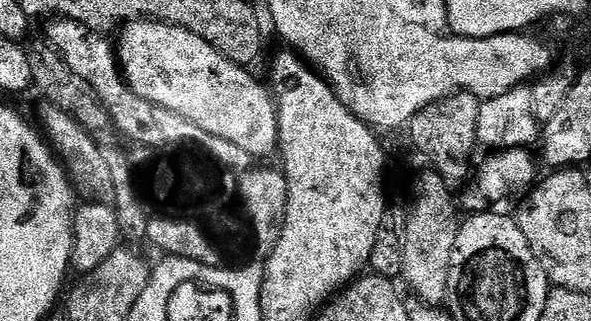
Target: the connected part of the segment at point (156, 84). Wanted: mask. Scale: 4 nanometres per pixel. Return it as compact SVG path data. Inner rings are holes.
M132 20L118 36L117 59L124 81L138 96L145 98L145 102L153 102L157 106L165 106L165 110L173 110L173 114L181 114L181 118L193 122L193 126L201 126L205 134L213 134L217 138L225 138L225 142L233 142L233 146L241 146L241 150L245 150L252 158L276 155L279 147L279 117L275 101L268 89L264 85L263 89L247 73L250 71L244 65L235 64L222 56L209 42L205 42L205 38L161 20Z

